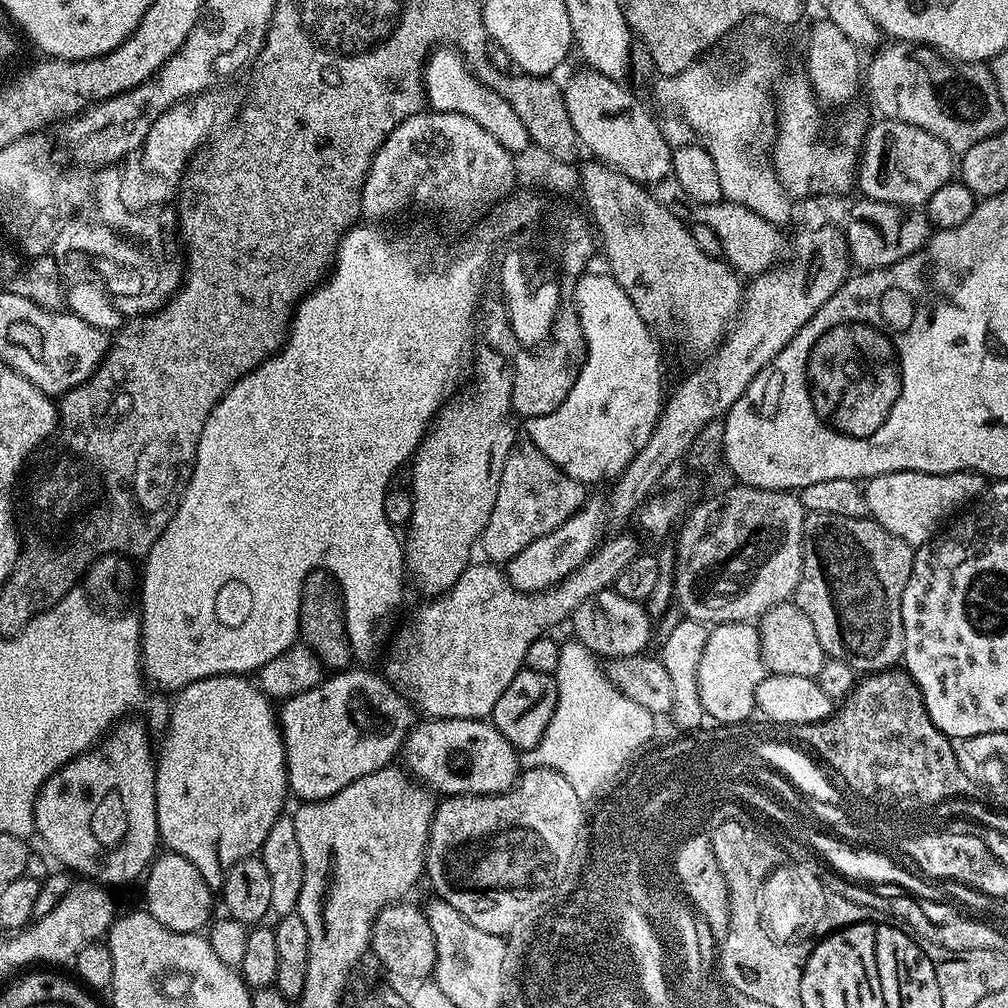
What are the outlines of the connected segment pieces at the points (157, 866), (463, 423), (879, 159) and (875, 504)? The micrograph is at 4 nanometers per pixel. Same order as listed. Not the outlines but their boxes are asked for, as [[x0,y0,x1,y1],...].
[[142,850,214,933],[402,346,518,598],[857,119,956,207],[863,472,985,546]]

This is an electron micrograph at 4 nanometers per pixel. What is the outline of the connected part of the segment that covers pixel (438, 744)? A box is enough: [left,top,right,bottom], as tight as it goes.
[402,718,522,797]

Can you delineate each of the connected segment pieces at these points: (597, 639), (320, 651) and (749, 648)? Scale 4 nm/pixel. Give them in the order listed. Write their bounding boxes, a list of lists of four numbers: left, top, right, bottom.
[[570,590,654,658],[299,570,353,670],[697,622,765,725]]

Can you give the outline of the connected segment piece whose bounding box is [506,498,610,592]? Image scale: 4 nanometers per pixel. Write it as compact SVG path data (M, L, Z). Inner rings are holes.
M588 498L572 517L567 518L550 533L535 538L534 542L530 542L524 550L507 561L508 581L523 592L544 592L553 588L570 574L574 574L574 570L578 570L578 566L588 560L605 539L609 531L607 528L610 528L610 521L605 501Z

